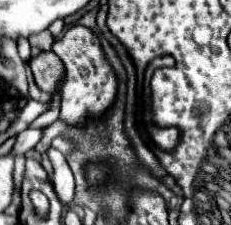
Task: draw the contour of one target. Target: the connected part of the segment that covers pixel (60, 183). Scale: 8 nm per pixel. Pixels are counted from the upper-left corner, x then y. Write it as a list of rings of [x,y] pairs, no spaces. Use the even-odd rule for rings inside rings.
[[[53,149],[47,151],[51,163],[53,163],[53,185],[55,185],[55,193],[59,197],[59,201],[63,205],[69,205],[73,201],[73,173],[67,165],[66,158],[63,157],[63,153]]]

